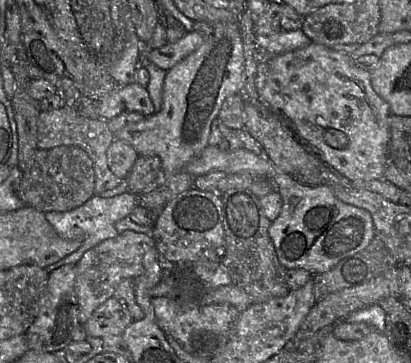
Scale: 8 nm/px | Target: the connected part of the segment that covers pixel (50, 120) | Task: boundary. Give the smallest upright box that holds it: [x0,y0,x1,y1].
[37,106,124,195]

